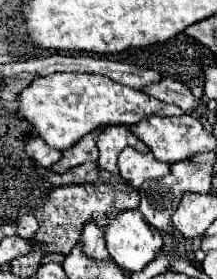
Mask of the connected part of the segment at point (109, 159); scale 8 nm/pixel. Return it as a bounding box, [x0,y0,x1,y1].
[97,126,149,176]

